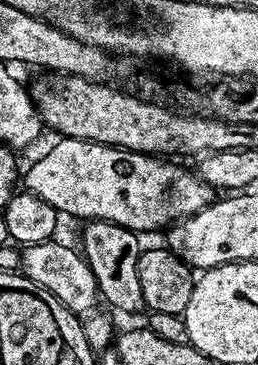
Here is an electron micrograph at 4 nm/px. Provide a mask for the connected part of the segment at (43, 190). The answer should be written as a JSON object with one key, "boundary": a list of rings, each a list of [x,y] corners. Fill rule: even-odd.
{"boundary":[[[61,137],[56,141],[46,155],[39,156],[26,171],[24,168],[23,187],[62,216],[74,215],[80,221],[102,219],[144,233],[168,228],[214,202],[215,188],[204,183],[196,170],[180,167],[180,162],[86,139]]]}

